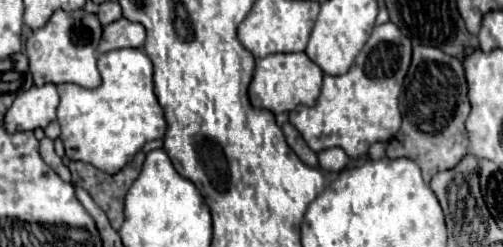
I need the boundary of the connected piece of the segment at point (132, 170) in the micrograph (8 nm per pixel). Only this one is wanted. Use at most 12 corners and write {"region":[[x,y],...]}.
{"region":[[139,151],[119,173],[71,161],[71,183],[87,189],[111,225],[123,225],[127,189],[141,173]]}

